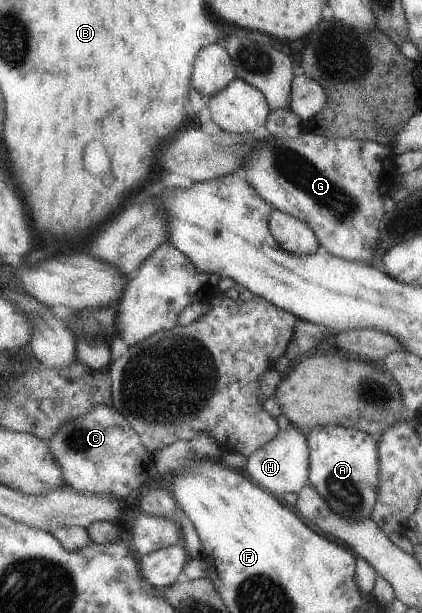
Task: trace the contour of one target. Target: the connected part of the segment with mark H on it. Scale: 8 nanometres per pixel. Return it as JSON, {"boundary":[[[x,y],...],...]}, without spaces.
{"boundary":[[[289,426],[280,429],[268,442],[259,446],[245,458],[244,472],[260,488],[265,488],[278,498],[282,493],[297,493],[307,484],[307,444],[303,432]]]}

